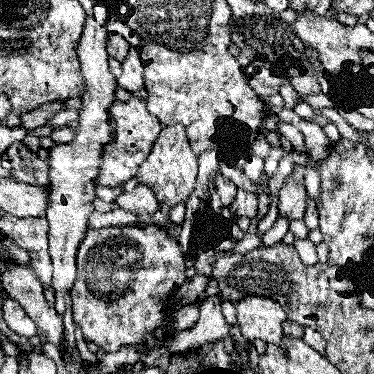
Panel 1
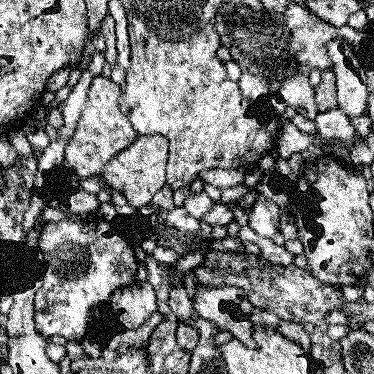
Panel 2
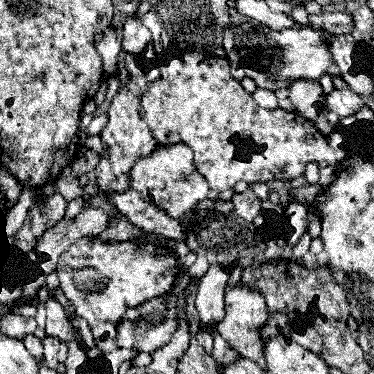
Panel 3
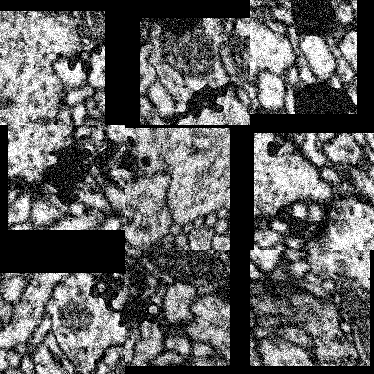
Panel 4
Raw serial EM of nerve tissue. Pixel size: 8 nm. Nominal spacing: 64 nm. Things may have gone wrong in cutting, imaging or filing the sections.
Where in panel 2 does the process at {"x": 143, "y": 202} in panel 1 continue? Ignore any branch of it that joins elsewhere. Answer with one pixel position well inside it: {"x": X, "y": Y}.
{"x": 76, "y": 201}

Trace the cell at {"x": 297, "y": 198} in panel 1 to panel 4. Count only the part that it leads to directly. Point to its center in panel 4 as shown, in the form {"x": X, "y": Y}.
{"x": 264, "y": 253}

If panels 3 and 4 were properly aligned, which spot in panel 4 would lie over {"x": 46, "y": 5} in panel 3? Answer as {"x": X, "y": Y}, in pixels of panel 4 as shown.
{"x": 15, "y": 37}

